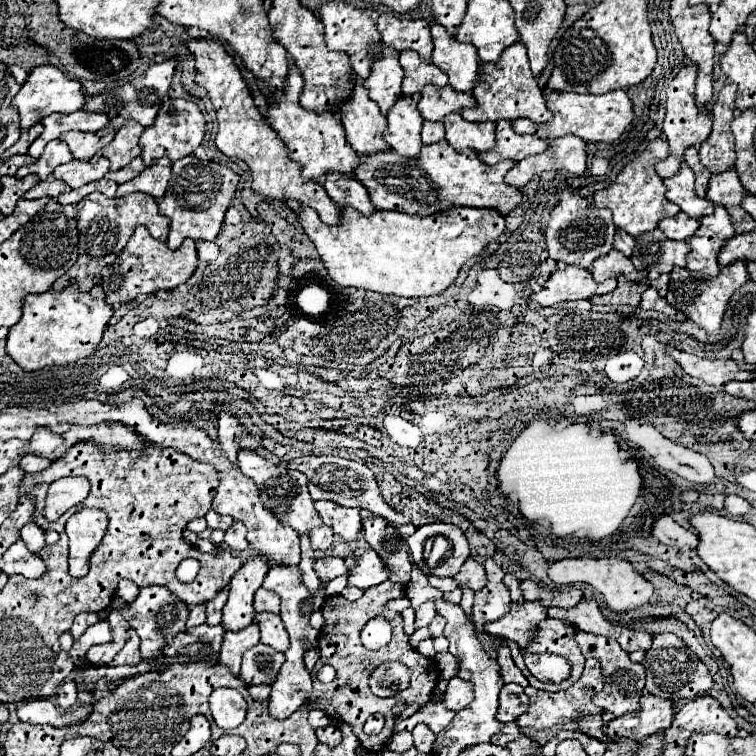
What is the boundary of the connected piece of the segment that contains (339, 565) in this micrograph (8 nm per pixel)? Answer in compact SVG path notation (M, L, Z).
M323 557L323 559L315 561L315 571L317 571L319 579L331 581L339 575L345 575L347 567L345 567L345 561L341 557Z

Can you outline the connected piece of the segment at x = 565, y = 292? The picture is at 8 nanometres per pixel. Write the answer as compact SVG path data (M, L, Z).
M567 265L563 269L557 269L543 285L539 293L531 295L531 301L543 307L551 307L561 301L573 301L573 299L589 299L593 295L609 293L617 287L615 279L607 279L603 283L595 283L591 273L577 265Z

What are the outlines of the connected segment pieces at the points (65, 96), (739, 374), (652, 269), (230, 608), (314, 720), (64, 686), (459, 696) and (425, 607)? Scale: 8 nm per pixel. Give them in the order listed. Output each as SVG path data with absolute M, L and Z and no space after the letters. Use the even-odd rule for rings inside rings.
M41 65L35 67L27 79L27 83L21 87L21 91L15 95L13 105L19 109L21 115L21 129L29 129L35 123L39 123L43 117L51 113L75 113L85 105L85 95L81 93L81 83L67 79L57 67L53 65Z
M673 349L671 357L683 367L687 375L715 387L723 387L727 381L751 381L751 373L739 369L733 359L703 359L679 349Z
M657 227L649 233L635 237L637 245L629 257L635 269L647 271L647 279L657 279L661 273L671 273L671 269L685 267L689 255L685 241L673 241Z
M263 555L251 557L247 563L241 565L241 569L233 575L229 583L229 601L223 607L223 621L221 625L227 631L239 631L243 627L249 627L255 609L253 609L253 593L263 585L263 579L269 571L269 561Z
M313 709L313 711L309 713L309 725L311 725L313 729L327 727L327 725L329 725L329 717L327 717L323 711L319 711L319 709Z
M63 681L57 689L57 703L63 709L71 709L77 703L77 689L75 689L75 681Z
M453 677L447 685L447 691L445 691L445 705L451 709L451 711L461 711L467 707L467 703L471 701L473 693L471 693L471 683L459 679L459 677Z
M425 601L419 609L415 609L417 613L417 619L415 619L415 625L417 627L427 627L431 623L431 619L437 615L437 607L433 601Z

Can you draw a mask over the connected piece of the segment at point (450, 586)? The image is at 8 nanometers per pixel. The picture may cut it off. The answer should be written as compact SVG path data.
M429 575L429 582L433 587L437 587L437 589L441 589L441 591L453 591L453 589L457 589L459 585L457 585L457 581L453 581L453 577L436 577L435 575Z

